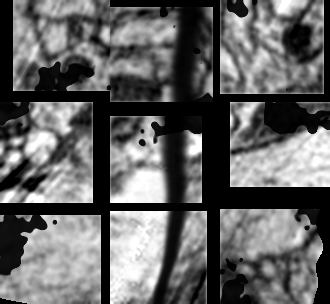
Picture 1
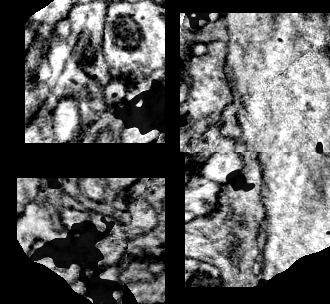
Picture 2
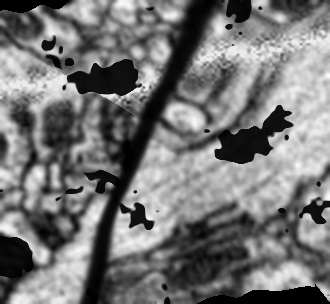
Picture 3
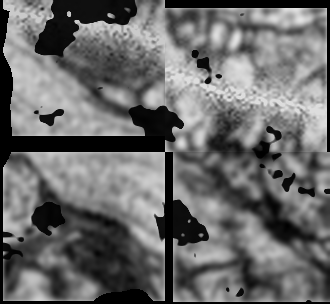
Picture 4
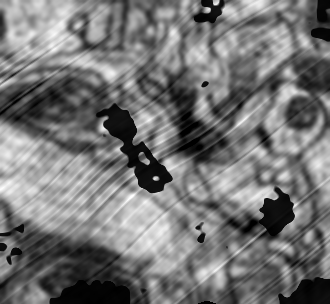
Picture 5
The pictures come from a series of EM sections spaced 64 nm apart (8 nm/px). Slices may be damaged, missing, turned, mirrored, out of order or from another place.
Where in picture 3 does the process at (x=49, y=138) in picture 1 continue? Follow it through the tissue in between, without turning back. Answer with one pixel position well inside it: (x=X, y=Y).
(x=13, y=227)

